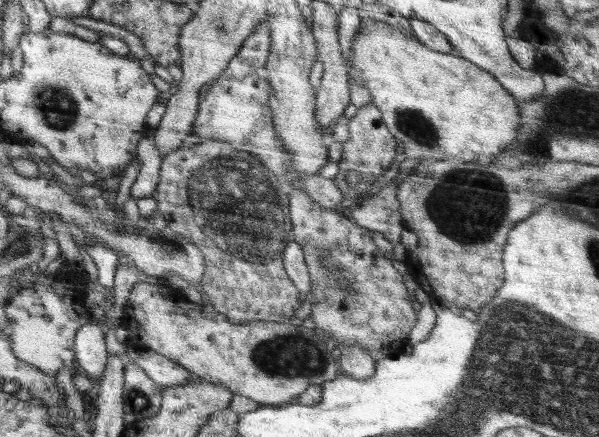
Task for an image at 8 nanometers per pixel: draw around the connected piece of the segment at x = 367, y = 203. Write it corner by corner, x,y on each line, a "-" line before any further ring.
390,181
382,190
371,194
364,199
355,210
352,211
349,219
358,226
384,234
394,248
395,260
403,263
406,259
407,250
401,242
401,232
406,226
401,217
401,204
397,199
398,182

